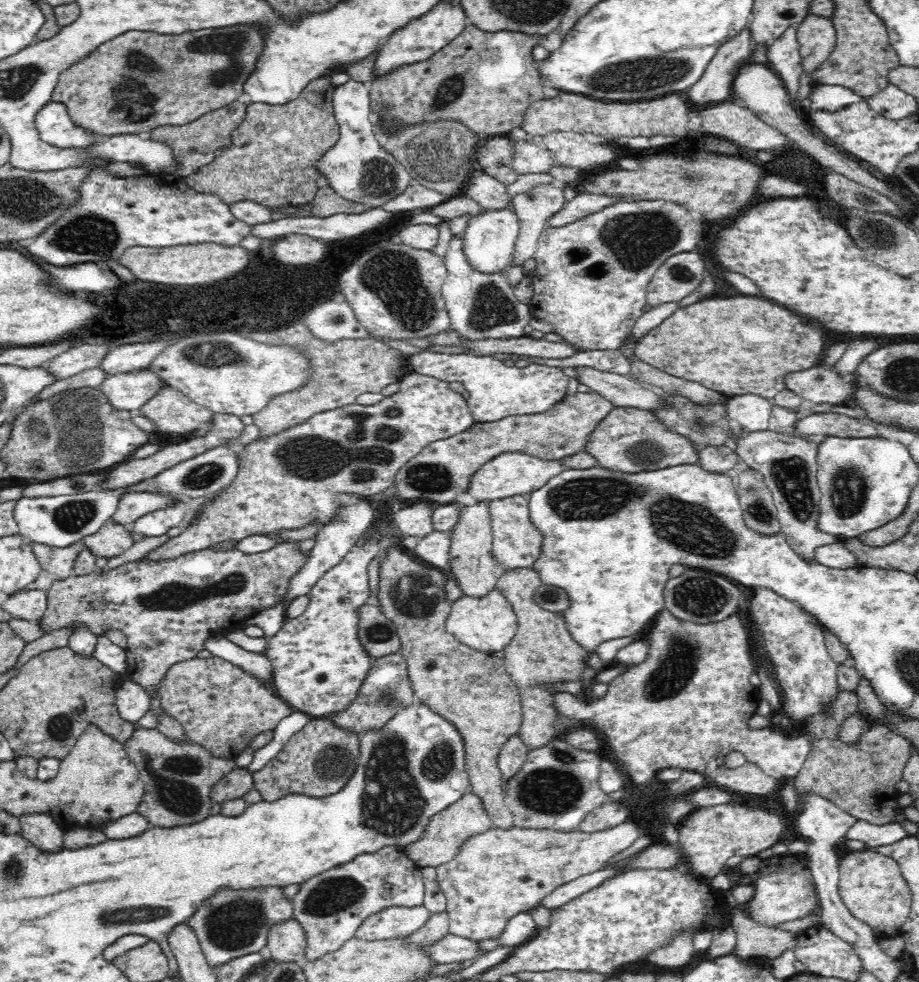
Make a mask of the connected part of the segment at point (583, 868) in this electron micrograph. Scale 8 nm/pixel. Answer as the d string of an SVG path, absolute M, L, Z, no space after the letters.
M623 822L614 828L609 828L603 831L598 832L582 832L574 830L572 832L560 832L552 829L523 829L516 826L511 829L501 829L498 825L492 827L489 831L483 832L479 835L472 835L463 845L461 851L449 862L441 864L440 867L436 867L437 880L442 888L443 893L446 895L447 900L447 911L446 913L449 916L449 932L455 934L456 936L462 936L464 938L473 940L473 941L487 941L492 939L500 940L503 932L505 931L508 920L517 914L526 912L532 908L536 908L541 904L541 900L548 896L551 892L554 892L558 887L561 887L563 884L568 884L577 878L580 878L584 875L589 875L590 873L596 872L597 870L602 869L602 866L612 858L616 856L619 852L630 848L640 838L640 836L648 833L648 828L650 826L641 825L636 822Z

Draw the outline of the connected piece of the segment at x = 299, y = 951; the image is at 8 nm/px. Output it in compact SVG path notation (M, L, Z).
M294 918L276 923L269 932L267 946L270 948L274 962L305 962L307 936L303 926Z

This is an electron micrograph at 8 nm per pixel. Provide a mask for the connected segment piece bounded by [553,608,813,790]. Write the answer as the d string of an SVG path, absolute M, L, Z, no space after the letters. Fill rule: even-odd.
M666 608L661 611L647 631L646 640L651 649L644 662L629 666L623 674L611 680L608 694L600 697L600 700L577 701L575 696L556 692L553 703L557 712L570 718L587 720L587 726L595 730L604 743L609 744L610 751L622 762L636 786L651 784L656 780L655 776L660 769L678 767L701 772L706 776L704 786L738 790L730 782L736 770L728 770L724 766L724 759L728 752L742 748L748 748L752 754L748 762L758 765L768 776L770 772L764 770L764 766L770 764L770 758L766 758L766 754L770 754L770 750L774 752L776 748L776 754L780 758L780 778L795 777L810 758L813 749L811 736L804 733L797 737L786 737L770 729L766 732L764 729L748 729L748 720L756 714L761 695L758 688L750 682L750 675L756 671L750 655L750 638L748 628L744 626L744 615L733 615L722 622L700 625L679 620Z

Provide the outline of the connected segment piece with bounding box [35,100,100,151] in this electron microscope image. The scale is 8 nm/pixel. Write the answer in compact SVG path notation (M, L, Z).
M52 100L38 112L35 125L42 141L60 149L89 151L100 144L95 133L74 124L64 104Z

